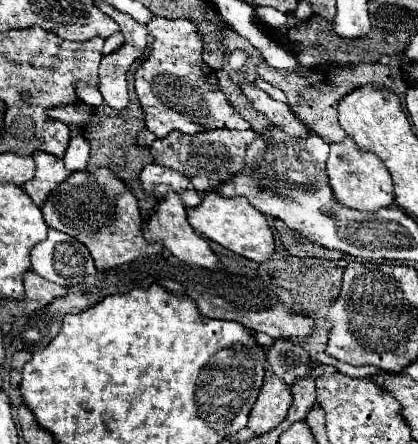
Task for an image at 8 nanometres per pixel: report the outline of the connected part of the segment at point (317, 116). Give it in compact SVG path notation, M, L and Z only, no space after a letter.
M266 62L258 64L258 74L270 82L272 86L280 88L286 98L288 98L288 106L292 108L292 112L306 124L310 126L312 132L316 132L320 138L324 138L326 142L340 142L344 140L346 132L342 130L342 126L338 124L336 118L336 108L338 102L350 94L352 90L360 88L362 84L380 84L380 86L390 86L392 78L390 78L390 68L384 64L370 64L370 62L358 62L352 66L338 66L338 64L320 64L320 66L312 66L308 76L296 74L294 70L290 72L278 72L268 68Z

